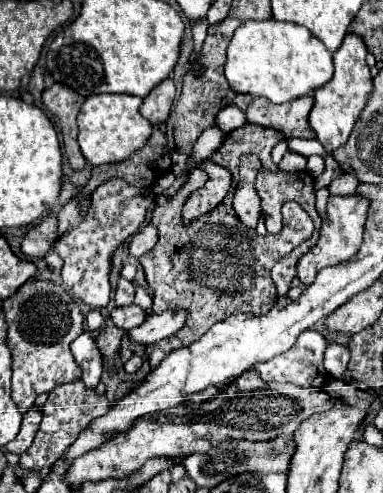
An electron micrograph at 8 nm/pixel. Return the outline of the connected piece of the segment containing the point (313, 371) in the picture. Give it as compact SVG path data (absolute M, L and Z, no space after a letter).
M306 330L288 352L274 356L268 364L262 362L262 366L254 366L254 370L260 372L266 382L322 386L322 382L328 378L322 366L326 346L328 344L320 332Z

